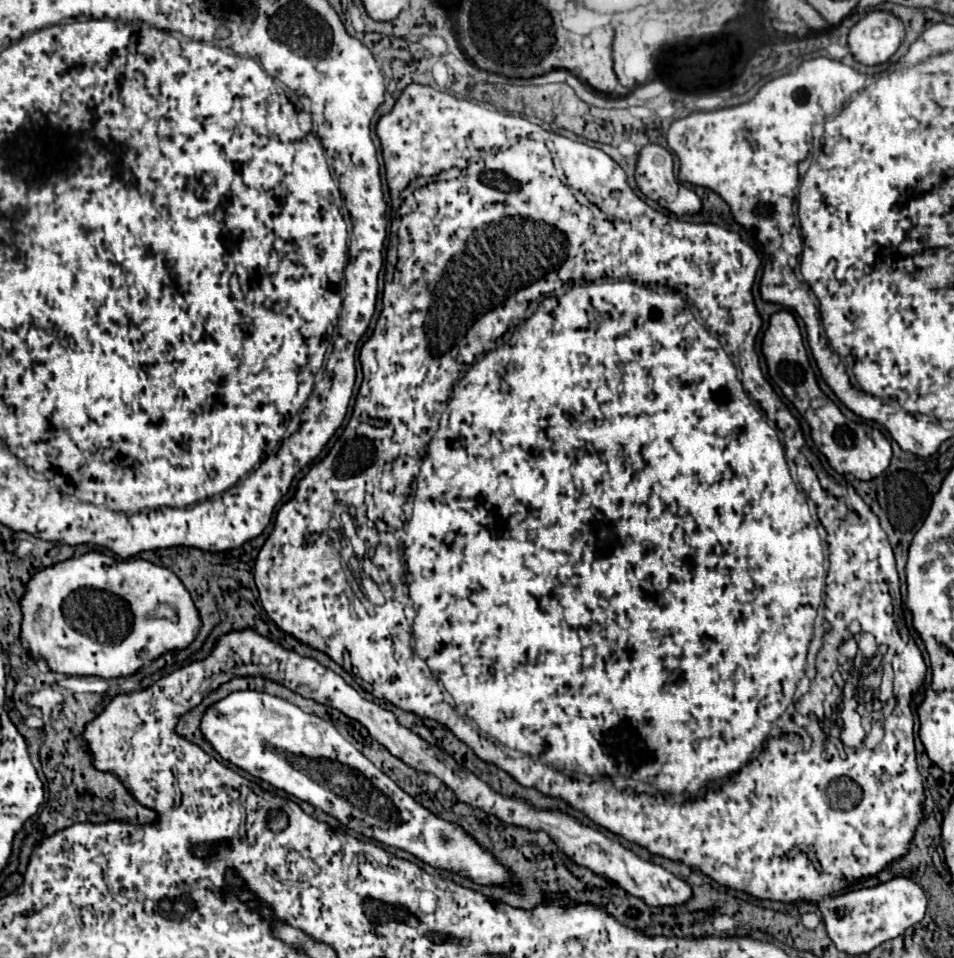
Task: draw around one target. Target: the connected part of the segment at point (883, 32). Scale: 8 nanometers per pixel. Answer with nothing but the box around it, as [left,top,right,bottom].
[848,11,906,65]

